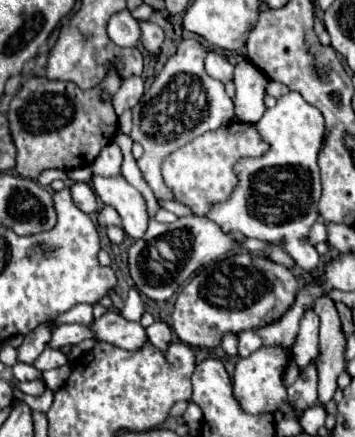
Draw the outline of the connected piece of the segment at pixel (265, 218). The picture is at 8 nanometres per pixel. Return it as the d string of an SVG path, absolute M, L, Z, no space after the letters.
M288 92L278 98L274 108L264 112L256 126L262 138L270 144L270 150L260 158L244 158L236 164L236 190L228 202L212 206L206 216L224 232L240 232L246 238L268 242L284 240L284 250L294 258L294 262L306 272L312 272L318 266L320 256L304 236L318 220L320 170L316 156L324 136L324 116L316 106L308 104L300 92Z

